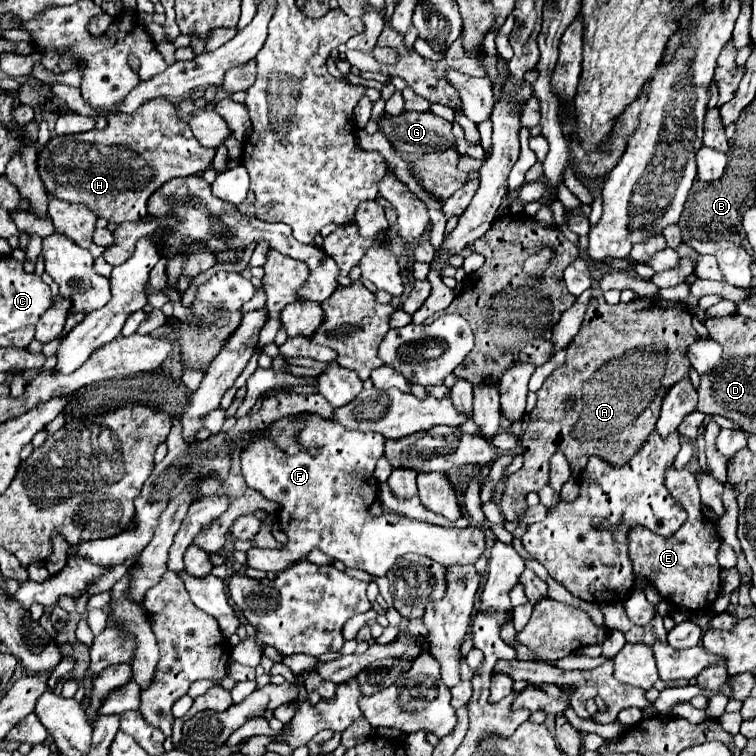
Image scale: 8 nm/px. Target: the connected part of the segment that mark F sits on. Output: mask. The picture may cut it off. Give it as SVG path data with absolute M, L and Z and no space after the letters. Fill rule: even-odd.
M307 412L293 418L303 420L303 428L299 430L303 452L297 456L287 456L273 440L249 444L241 452L247 486L279 504L277 522L287 534L287 544L281 549L254 547L247 551L247 566L263 572L281 572L297 560L303 560L313 548L319 548L329 558L341 560L347 568L385 576L395 560L409 552L431 556L431 560L441 566L475 564L483 554L485 534L479 528L453 530L429 522L405 520L405 516L399 514L387 514L381 518L369 514L369 504L373 500L371 494L365 494L365 486L376 489L378 486L377 480L373 482L373 470L375 462L383 456L385 438L381 434L347 430L341 424L335 424L335 420ZM311 448L317 448L319 454L309 454Z

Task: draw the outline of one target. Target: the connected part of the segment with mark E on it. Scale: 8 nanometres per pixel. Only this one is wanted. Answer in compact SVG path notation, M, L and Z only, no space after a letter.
M671 466L665 472L665 484L671 496L687 510L689 518L681 526L681 530L671 538L657 536L643 526L631 528L627 538L629 538L629 556L633 572L635 576L643 576L661 594L663 600L693 612L701 608L707 610L715 602L721 586L719 562L717 562L717 550L721 546L721 538L717 534L715 524L711 524L711 520L707 520L701 512L701 498L695 474L691 474L687 468L677 470L675 466Z

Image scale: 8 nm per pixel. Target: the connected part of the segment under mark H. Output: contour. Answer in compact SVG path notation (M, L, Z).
M48 84L51 92L63 100L67 107L83 116L103 116L107 118L105 130L91 130L83 134L73 136L55 136L49 140L49 144L39 152L39 174L49 194L57 196L65 202L77 202L87 204L99 218L105 218L113 224L133 222L147 216L147 200L149 196L163 186L167 180L177 176L191 176L201 170L205 170L215 156L215 150L203 148L187 122L183 122L177 114L177 106L173 106L167 98L155 98L145 102L137 112L133 114L112 114L105 109L91 107L84 101L80 89L65 84Z

